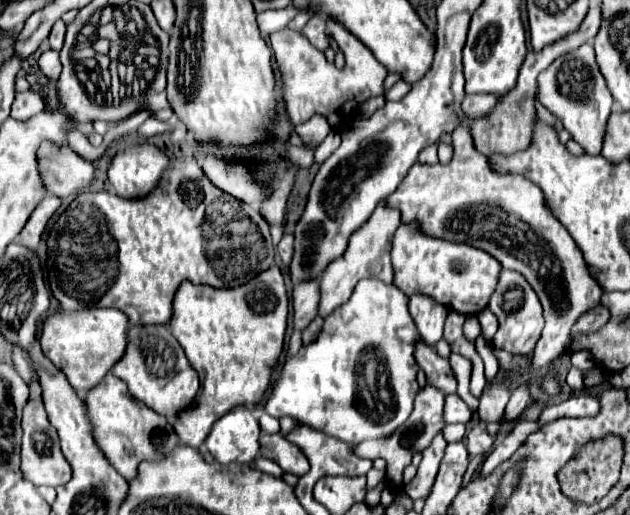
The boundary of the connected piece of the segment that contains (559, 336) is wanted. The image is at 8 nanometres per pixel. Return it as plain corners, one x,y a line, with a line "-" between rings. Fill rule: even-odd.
454,145
452,161
446,165
416,163
414,169
410,169
406,181
402,181
402,185
388,197
388,201
390,205
396,205
396,209
400,209
402,223
418,221
420,227
432,237
478,247
490,253
494,259
498,259
498,263
504,269
518,269
518,273
522,273
530,281
530,285
534,287
534,291
542,301
544,319
546,319
546,327
538,341
538,349
534,349
532,355
534,371
546,369
556,357
564,353
564,345
570,337
570,329
576,323
576,319
584,311
600,303
604,289
590,275
588,263
576,241
570,237
570,233
566,233
566,227
548,209
542,189
538,189
538,185
534,185
524,175
492,173
490,159
480,151
472,149
470,145

